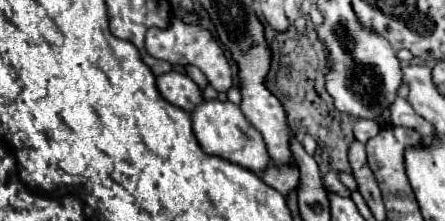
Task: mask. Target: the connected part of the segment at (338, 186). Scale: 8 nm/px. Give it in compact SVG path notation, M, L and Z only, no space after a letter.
M329 171L327 175L323 175L323 185L325 185L325 189L329 189L341 197L351 197L351 191L337 179L335 171Z

